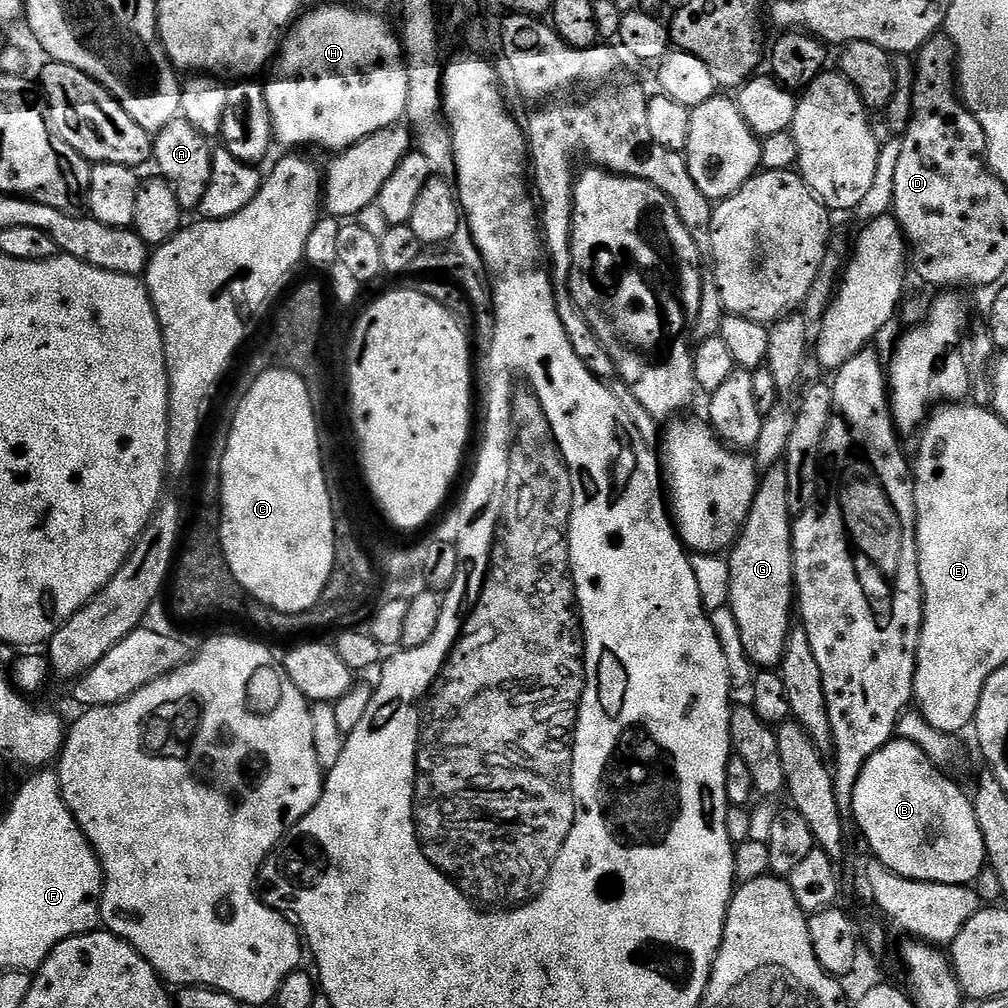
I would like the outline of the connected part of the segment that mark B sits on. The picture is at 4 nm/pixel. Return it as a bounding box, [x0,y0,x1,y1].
[852,738,986,885]

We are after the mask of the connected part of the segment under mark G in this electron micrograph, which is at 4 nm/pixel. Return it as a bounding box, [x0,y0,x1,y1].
[727,462,794,670]

